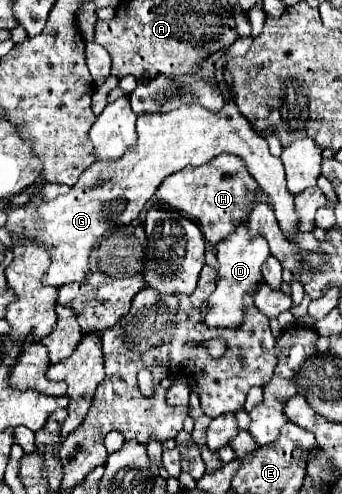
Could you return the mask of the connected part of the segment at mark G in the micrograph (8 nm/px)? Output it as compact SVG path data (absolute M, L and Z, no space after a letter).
M193 98L167 114L141 114L137 118L135 152L127 152L117 162L91 164L67 194L37 206L39 226L35 236L29 236L29 240L45 246L51 254L51 266L43 276L43 284L61 288L63 284L71 282L85 282L89 272L89 256L95 246L117 230L113 226L129 226L133 220L137 220L145 202L151 200L163 178L183 170L185 166L201 166L223 152L243 158L249 174L271 196L279 226L287 232L297 232L299 218L293 210L293 196L285 188L281 158L269 154L267 140L263 140L251 128L233 100L229 100L219 112L211 112L203 108L197 98Z

